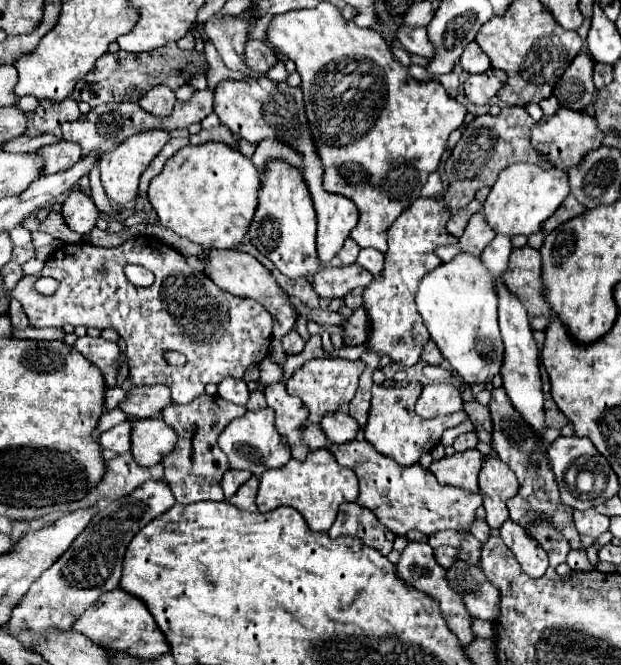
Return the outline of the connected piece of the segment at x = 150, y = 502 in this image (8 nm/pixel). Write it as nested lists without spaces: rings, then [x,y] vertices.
[[[150,479],[134,493],[110,501],[102,511],[98,511],[92,521],[86,525],[86,529],[74,539],[70,549],[50,567],[46,569],[30,587],[22,603],[12,611],[12,617],[8,621],[10,631],[22,641],[22,645],[30,647],[34,641],[38,641],[40,633],[48,627],[56,629],[70,629],[74,621],[106,591],[112,591],[120,583],[122,575],[122,561],[126,547],[130,545],[132,537],[148,525],[152,519],[168,511],[176,503],[172,489],[166,481]]]

